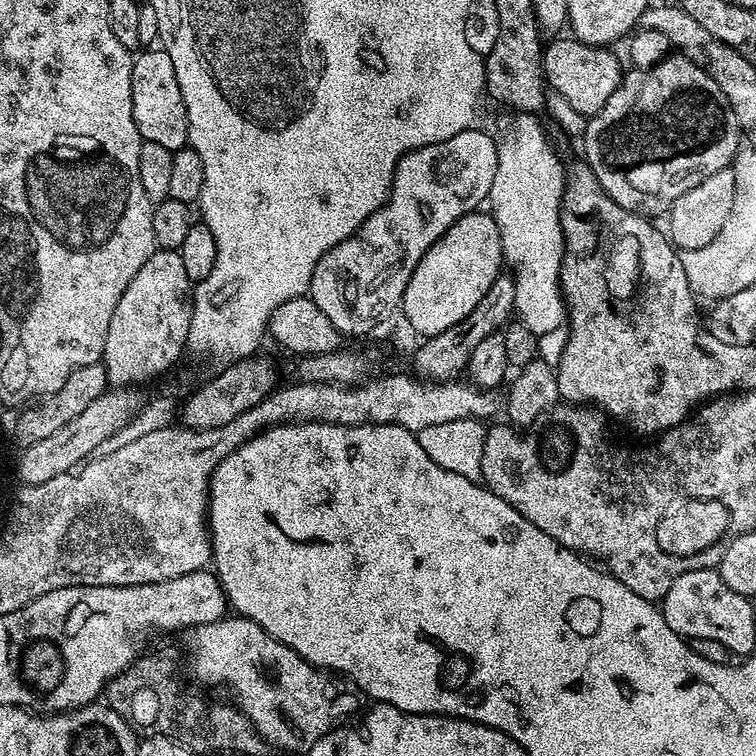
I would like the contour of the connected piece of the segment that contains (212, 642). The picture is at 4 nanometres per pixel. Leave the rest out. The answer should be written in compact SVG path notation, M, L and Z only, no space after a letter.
M229 614L218 622L197 624L195 628L187 629L188 636L188 668L192 676L200 684L209 684L212 688L228 688L231 703L250 718L265 742L276 748L285 748L288 752L307 753L308 749L318 742L327 732L331 732L347 716L361 711L356 701L358 689L353 680L334 678L328 670L315 668L306 658L302 658L290 646L275 640L258 622L248 620L239 614Z

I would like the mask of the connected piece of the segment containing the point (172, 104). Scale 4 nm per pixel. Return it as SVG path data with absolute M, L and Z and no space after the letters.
M160 46L149 47L139 55L132 61L132 105L141 141L158 142L158 146L166 146L166 150L177 152L188 144L188 119L186 102L182 102L182 90L178 86L178 74L174 74L174 62L170 62L170 54L166 54Z

